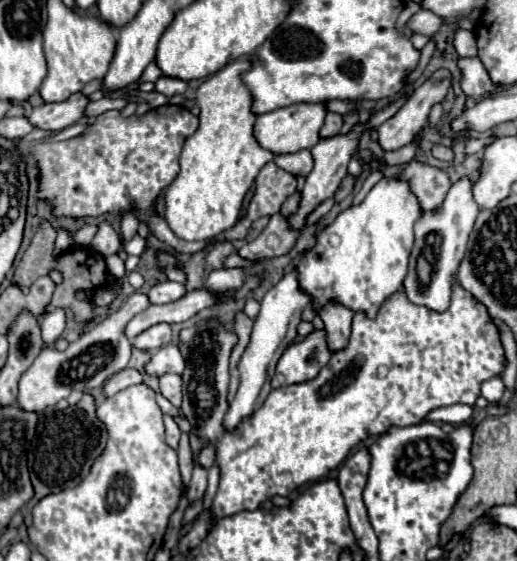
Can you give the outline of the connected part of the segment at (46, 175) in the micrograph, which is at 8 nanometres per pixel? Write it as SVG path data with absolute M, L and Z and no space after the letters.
M164 105L158 109L150 109L144 115L132 115L132 117L122 117L120 111L106 111L100 117L96 117L96 121L90 125L86 135L80 135L68 141L44 141L30 149L30 153L38 159L38 169L40 169L38 195L54 203L56 215L68 215L68 217L88 217L88 215L96 217L104 213L120 213L120 211L126 211L128 205L132 205L134 215L146 221L150 231L154 231L162 243L170 245L178 253L196 253L204 249L210 241L206 243L180 241L168 229L166 221L160 215L154 215L154 209L152 209L152 203L160 195L160 191L168 187L178 175L180 171L178 157L180 157L182 145L186 137L190 137L196 131L196 127L198 127L198 117L194 117L186 107L180 107L180 105Z

